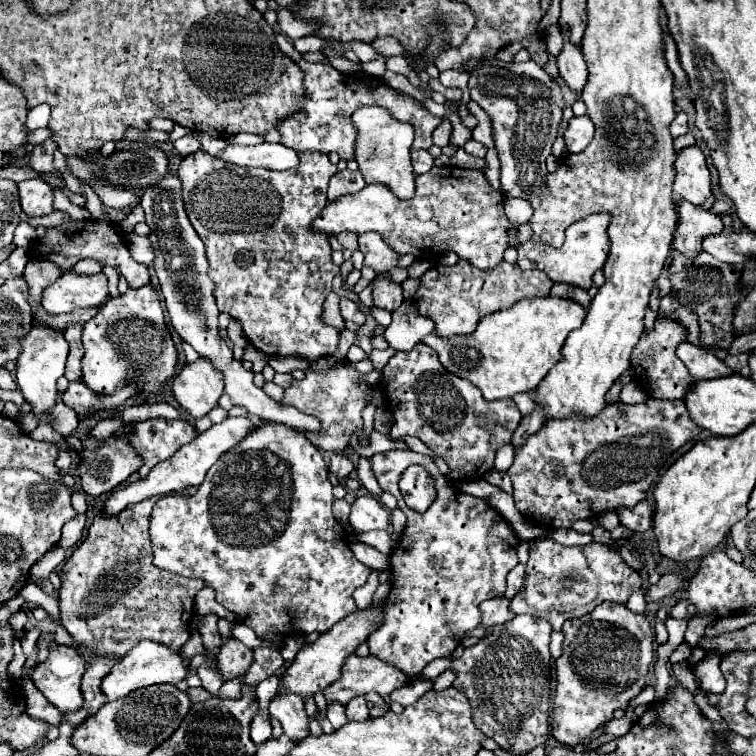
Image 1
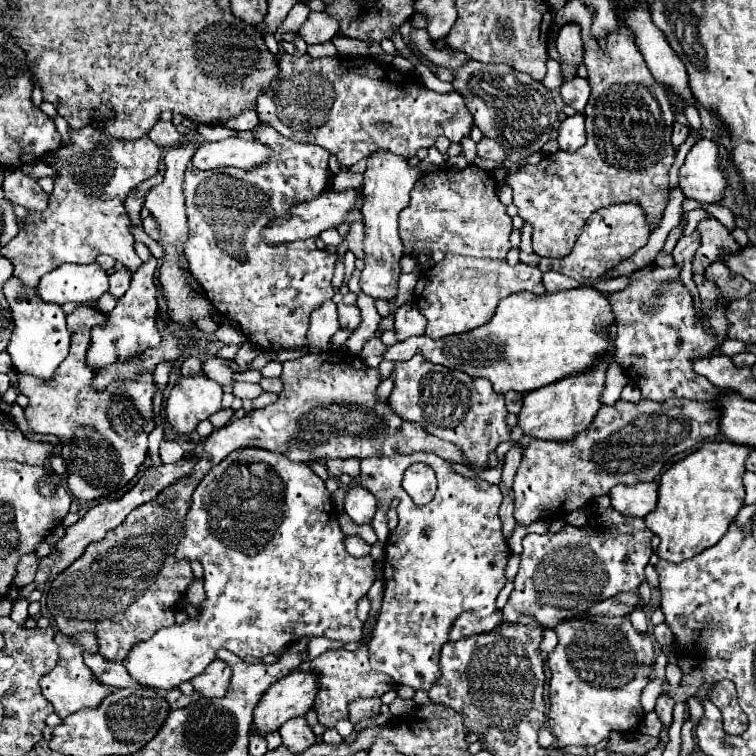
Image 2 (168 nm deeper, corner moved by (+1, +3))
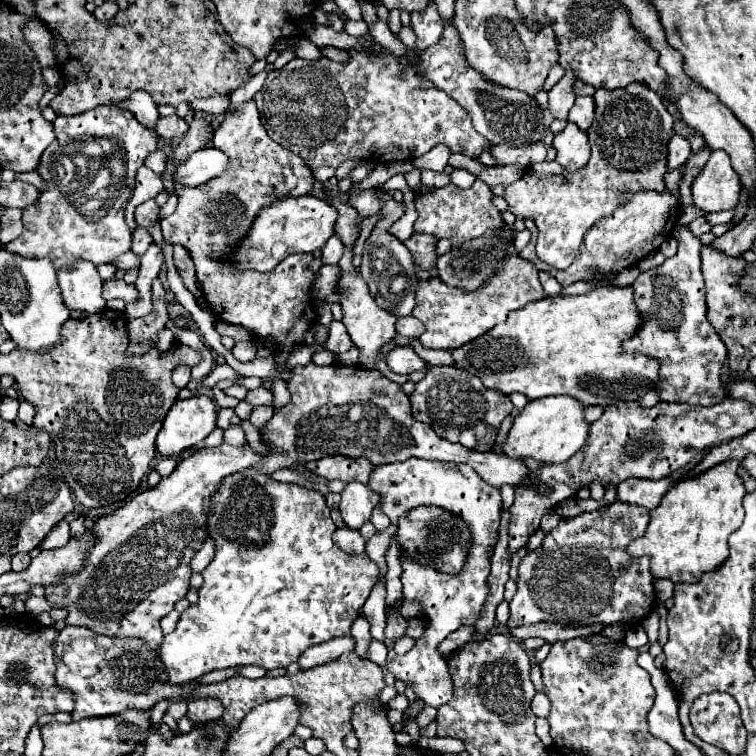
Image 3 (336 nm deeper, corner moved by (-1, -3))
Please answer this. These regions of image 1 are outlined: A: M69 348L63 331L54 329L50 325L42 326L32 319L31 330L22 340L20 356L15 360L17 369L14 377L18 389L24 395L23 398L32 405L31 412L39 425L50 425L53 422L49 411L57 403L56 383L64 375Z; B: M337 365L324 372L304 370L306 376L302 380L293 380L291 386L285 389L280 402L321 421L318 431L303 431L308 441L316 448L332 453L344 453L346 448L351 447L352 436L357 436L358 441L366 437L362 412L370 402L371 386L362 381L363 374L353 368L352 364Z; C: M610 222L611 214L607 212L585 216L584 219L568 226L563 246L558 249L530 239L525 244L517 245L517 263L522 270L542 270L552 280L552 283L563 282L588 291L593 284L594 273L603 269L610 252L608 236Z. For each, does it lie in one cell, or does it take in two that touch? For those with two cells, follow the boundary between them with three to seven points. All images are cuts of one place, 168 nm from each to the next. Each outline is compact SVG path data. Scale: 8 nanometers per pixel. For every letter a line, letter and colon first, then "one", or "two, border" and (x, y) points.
A: one
B: one
C: one

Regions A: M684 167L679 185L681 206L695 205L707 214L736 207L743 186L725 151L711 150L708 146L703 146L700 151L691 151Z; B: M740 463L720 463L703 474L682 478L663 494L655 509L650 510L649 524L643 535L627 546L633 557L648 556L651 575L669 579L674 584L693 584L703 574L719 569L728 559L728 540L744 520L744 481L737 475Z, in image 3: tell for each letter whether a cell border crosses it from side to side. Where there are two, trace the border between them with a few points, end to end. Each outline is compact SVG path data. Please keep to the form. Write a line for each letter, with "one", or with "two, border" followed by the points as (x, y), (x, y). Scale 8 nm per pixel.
A: two, border (712, 150), (692, 183), (691, 195), (694, 204)
B: one

